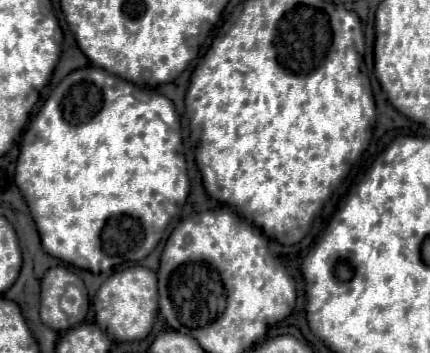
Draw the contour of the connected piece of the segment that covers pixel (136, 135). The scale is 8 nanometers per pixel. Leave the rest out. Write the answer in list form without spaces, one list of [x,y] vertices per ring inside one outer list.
[[[84,67],[84,69],[72,71],[70,75],[66,75],[56,85],[56,89],[48,97],[48,101],[42,105],[38,115],[30,121],[24,131],[22,145],[20,145],[20,157],[16,163],[16,185],[22,191],[22,195],[26,197],[26,203],[28,203],[28,209],[30,209],[34,221],[36,221],[44,251],[50,253],[52,257],[58,257],[58,259],[74,265],[74,267],[88,269],[95,274],[107,272],[118,265],[124,265],[124,263],[136,263],[140,259],[148,257],[154,251],[154,247],[158,245],[158,241],[162,239],[162,235],[168,227],[168,221],[180,213],[182,202],[185,202],[189,194],[189,190],[176,190],[178,175],[184,173],[180,167],[185,164],[184,156],[178,151],[180,142],[180,126],[174,104],[164,95],[155,90],[140,88],[133,83],[128,83],[116,75],[106,73],[100,67]]]

